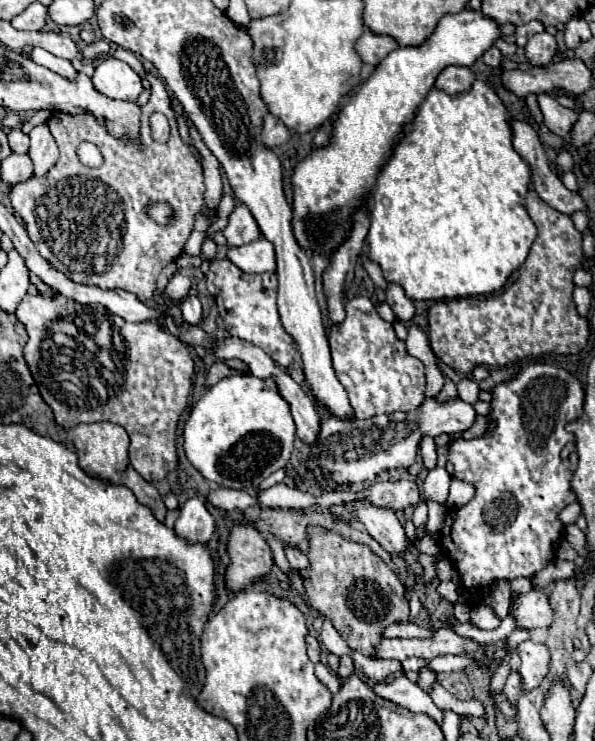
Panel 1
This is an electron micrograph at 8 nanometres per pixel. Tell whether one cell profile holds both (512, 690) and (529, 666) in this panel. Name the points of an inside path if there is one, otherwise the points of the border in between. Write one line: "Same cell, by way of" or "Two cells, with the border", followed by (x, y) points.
Two cells, with the border (516, 665), (522, 679), (523, 693)

